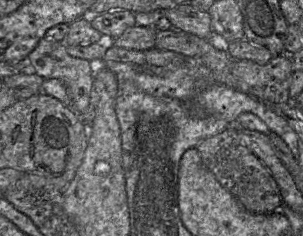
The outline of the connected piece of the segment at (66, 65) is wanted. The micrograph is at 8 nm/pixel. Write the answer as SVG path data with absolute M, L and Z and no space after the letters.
M44 37L28 55L26 61L29 63L30 71L37 74L42 79L60 79L66 86L68 104L73 112L84 124L91 124L94 118L94 108L90 103L90 94L95 71L94 62L71 57L66 52L66 46L62 42L50 41Z

